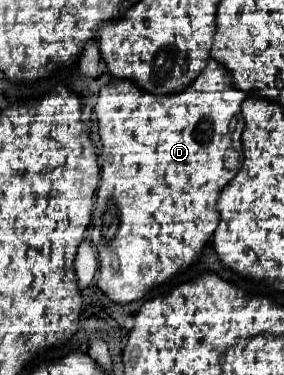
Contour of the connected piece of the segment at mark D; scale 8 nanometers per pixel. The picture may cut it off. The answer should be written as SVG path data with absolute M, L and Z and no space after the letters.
M208 59L206 67L202 69L202 73L184 89L172 95L154 95L148 93L144 89L140 89L134 81L130 79L112 79L106 85L102 85L100 93L98 93L98 103L96 103L96 119L98 119L98 133L100 133L100 143L102 143L102 153L100 153L100 185L98 185L98 193L96 193L96 205L94 205L94 213L92 213L92 243L98 251L98 259L100 259L100 275L98 275L98 287L116 303L130 303L136 299L142 299L144 293L160 283L166 283L174 273L190 267L194 261L198 261L202 247L206 245L208 237L214 233L220 215L214 209L216 199L222 191L222 187L226 183L232 181L232 177L236 175L236 169L226 169L224 167L224 155L226 149L234 147L236 151L242 151L242 131L244 131L244 117L240 111L242 101L246 99L246 93L240 93L240 89L236 89L230 81L228 81L228 73L224 73L224 69L220 69L220 65L216 65L216 61Z

